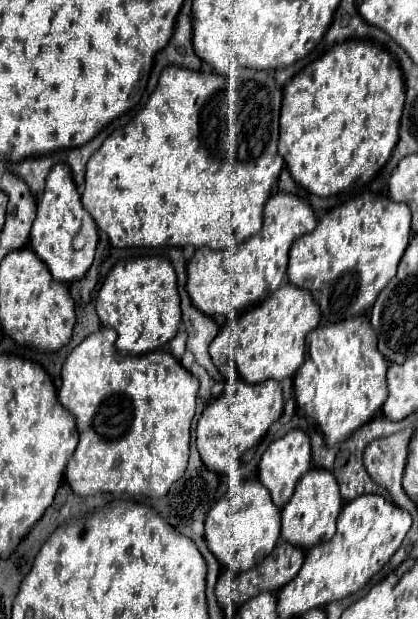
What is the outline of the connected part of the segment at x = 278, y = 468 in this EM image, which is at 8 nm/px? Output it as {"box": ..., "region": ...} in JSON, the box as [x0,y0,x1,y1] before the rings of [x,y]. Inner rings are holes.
{"box":[259,429,311,509],"region":[[[301,429],[289,431],[285,437],[273,441],[261,457],[259,463],[259,481],[269,489],[273,503],[281,509],[295,491],[297,481],[311,469],[311,443]]]}

